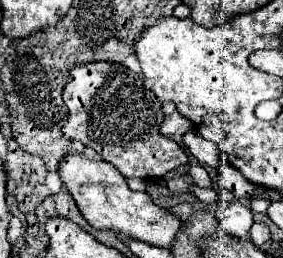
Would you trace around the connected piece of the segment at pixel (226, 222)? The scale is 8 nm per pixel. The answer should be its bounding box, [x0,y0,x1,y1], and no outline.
[215,200,254,238]

